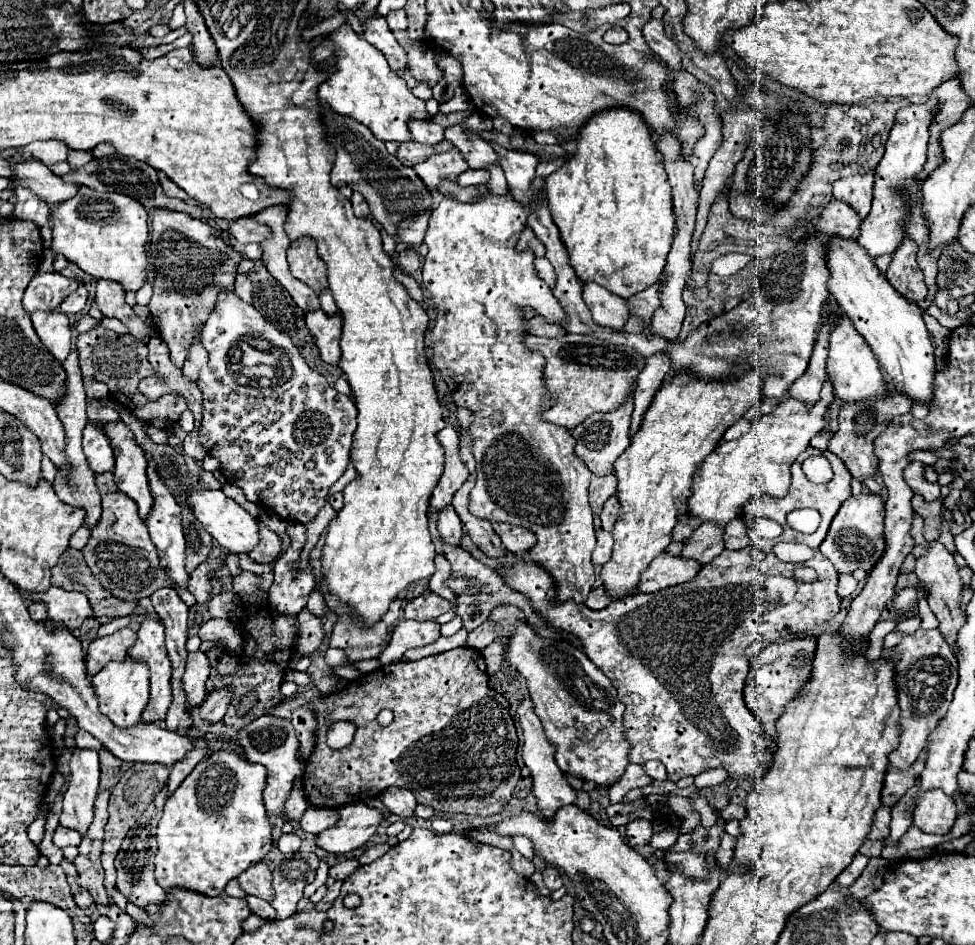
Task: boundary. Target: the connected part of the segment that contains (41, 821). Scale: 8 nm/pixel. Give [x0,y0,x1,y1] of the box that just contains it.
[28,808,46,846]

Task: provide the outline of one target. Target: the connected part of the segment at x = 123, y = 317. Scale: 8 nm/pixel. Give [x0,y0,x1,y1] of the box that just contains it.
[96,280,148,340]

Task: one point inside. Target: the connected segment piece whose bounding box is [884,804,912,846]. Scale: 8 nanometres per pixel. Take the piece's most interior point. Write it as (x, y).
(901, 822)

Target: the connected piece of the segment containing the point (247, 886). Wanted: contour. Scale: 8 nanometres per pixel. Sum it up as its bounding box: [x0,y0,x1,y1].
[238,862,274,900]

